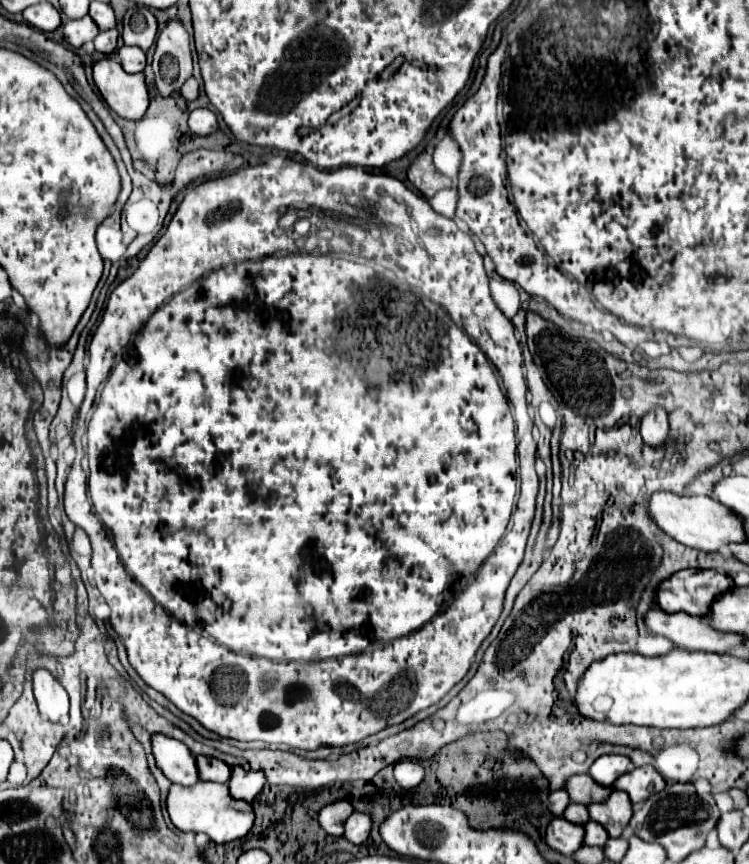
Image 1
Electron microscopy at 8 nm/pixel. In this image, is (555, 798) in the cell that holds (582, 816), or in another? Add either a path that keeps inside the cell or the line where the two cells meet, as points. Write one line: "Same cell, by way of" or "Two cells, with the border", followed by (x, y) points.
Two cells, with the border (562, 816), (562, 813), (566, 810), (566, 807), (571, 802)

